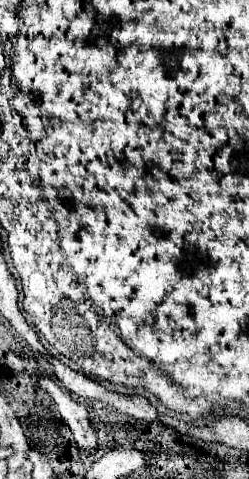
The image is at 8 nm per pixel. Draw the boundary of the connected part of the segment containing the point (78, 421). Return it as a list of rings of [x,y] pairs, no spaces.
[[[48,374],[40,376],[38,384],[56,402],[56,406],[58,406],[64,422],[70,426],[70,430],[72,430],[78,446],[94,450],[98,446],[98,440],[94,436],[94,430],[88,424],[88,412],[86,412],[86,408],[82,404],[78,404],[66,390],[62,390],[62,386],[58,384],[58,380],[50,378]]]

